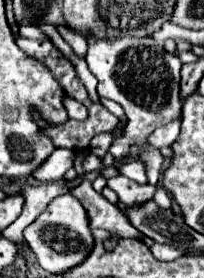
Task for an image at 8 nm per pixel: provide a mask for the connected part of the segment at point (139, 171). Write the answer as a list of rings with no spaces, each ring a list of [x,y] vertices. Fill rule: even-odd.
[[[134,161],[134,163],[128,163],[120,169],[122,175],[134,179],[136,183],[146,183],[146,165],[142,165],[140,161]]]

